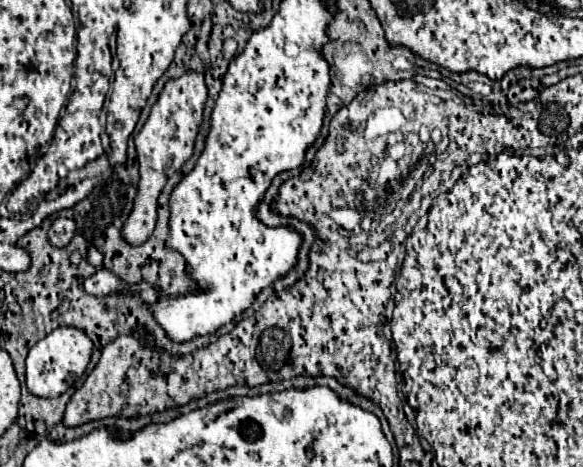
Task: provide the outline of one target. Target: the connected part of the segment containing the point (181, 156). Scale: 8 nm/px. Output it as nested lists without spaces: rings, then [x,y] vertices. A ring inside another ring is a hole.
[[[185,71],[181,77],[169,79],[165,83],[157,103],[151,107],[149,119],[145,121],[143,129],[135,135],[135,149],[139,159],[139,187],[137,187],[137,199],[133,203],[133,211],[121,227],[121,237],[129,245],[137,247],[145,243],[147,237],[153,233],[157,221],[157,197],[167,177],[179,171],[181,165],[193,155],[193,143],[201,125],[205,101],[207,101],[207,87],[203,73]]]

